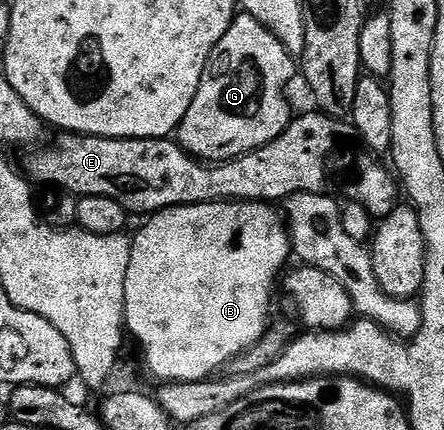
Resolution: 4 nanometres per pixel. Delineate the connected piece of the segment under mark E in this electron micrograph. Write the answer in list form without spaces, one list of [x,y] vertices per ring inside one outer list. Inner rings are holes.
[[[314,113],[292,117],[277,140],[240,158],[214,164],[192,158],[171,138],[92,138],[67,132],[55,150],[36,149],[27,162],[26,173],[36,183],[59,186],[76,196],[109,196],[131,216],[150,216],[171,206],[210,202],[279,204],[295,194],[334,192],[343,194],[339,196],[348,202],[364,206],[372,219],[389,217],[397,205],[396,175],[360,145],[346,121]]]

